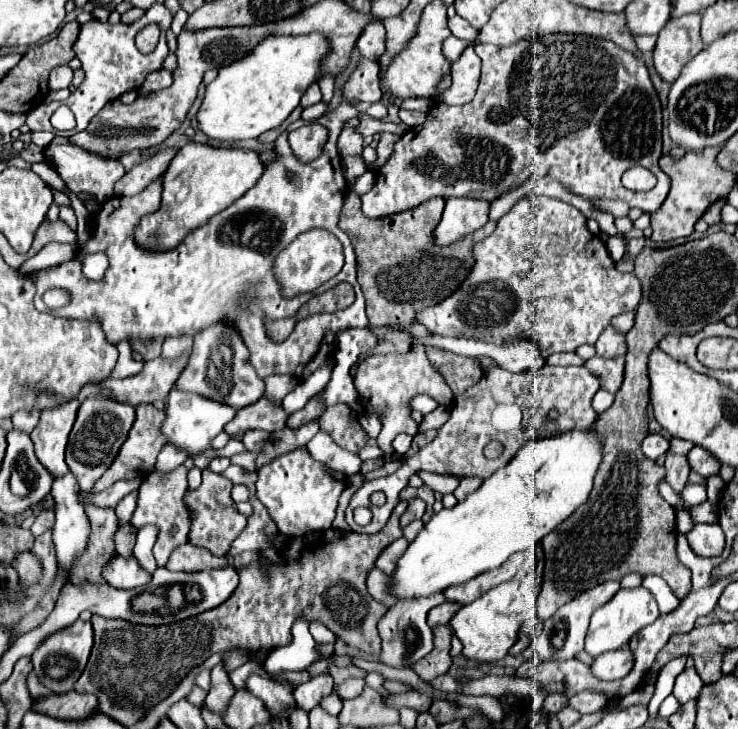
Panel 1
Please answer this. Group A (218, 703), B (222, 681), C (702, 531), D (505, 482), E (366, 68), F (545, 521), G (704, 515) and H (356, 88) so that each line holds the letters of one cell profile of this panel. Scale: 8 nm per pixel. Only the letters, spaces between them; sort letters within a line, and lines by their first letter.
A B
C
D F
E H
G

